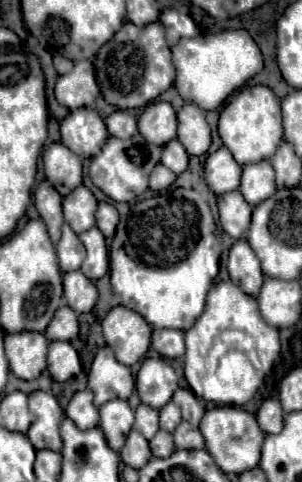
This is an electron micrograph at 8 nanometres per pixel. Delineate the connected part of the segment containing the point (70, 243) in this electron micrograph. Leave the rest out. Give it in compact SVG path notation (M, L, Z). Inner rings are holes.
M63 224L63 234L57 244L57 256L59 256L59 266L63 272L79 270L85 258L85 246L81 244L79 236L69 228L69 224Z

